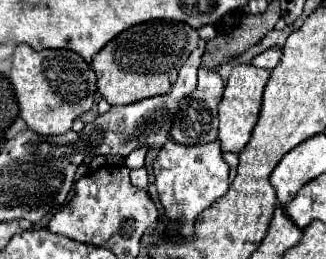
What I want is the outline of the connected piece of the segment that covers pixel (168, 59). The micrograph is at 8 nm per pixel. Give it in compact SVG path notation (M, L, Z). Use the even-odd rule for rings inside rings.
M148 21L122 31L100 53L96 53L92 61L100 95L110 105L128 105L168 93L176 71L198 47L198 41L198 31L180 21Z

